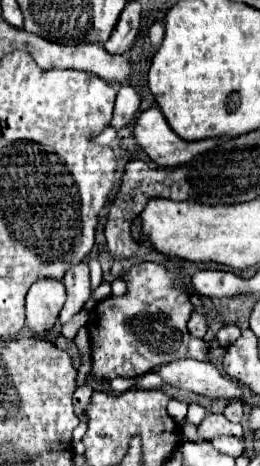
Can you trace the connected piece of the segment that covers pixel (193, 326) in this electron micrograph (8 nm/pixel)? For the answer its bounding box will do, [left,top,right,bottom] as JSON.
[187,312,207,338]

